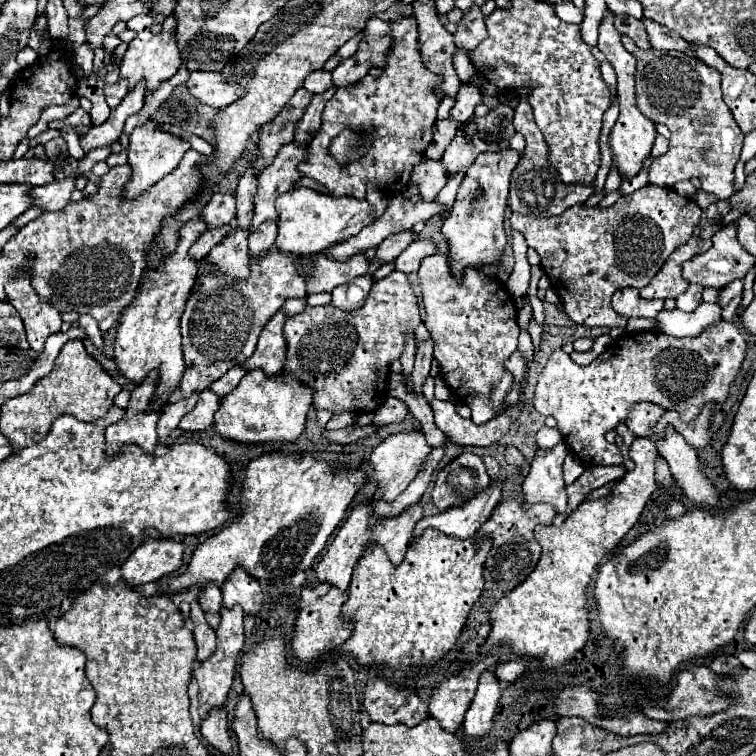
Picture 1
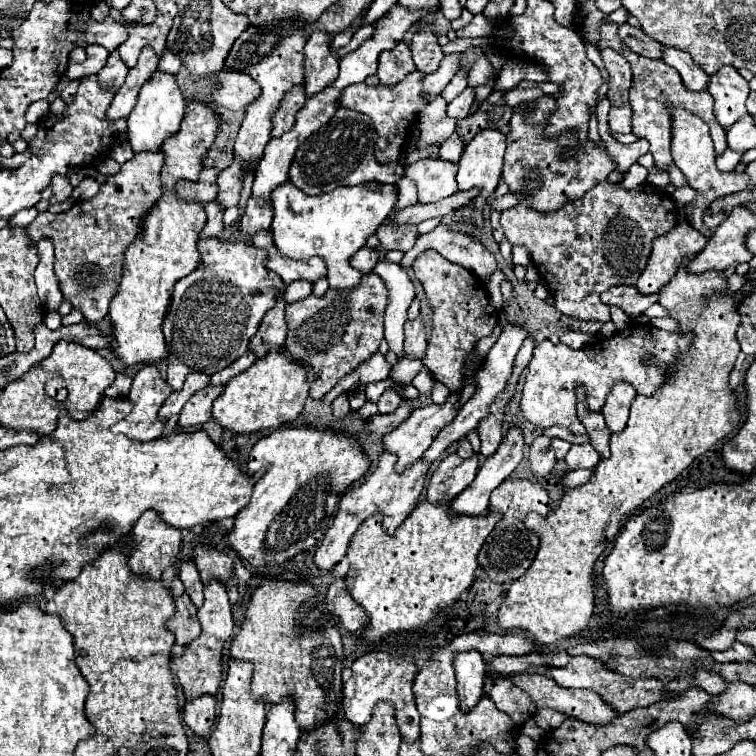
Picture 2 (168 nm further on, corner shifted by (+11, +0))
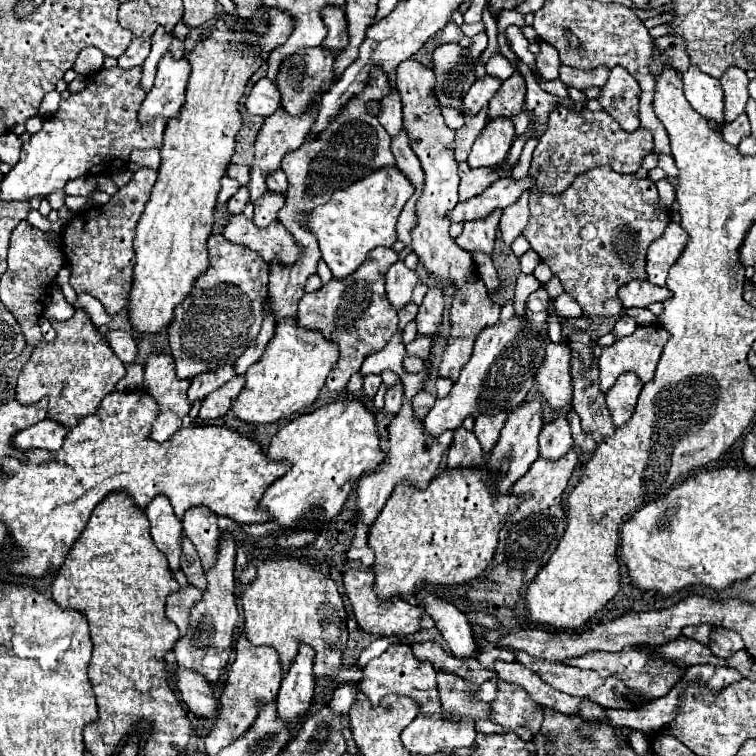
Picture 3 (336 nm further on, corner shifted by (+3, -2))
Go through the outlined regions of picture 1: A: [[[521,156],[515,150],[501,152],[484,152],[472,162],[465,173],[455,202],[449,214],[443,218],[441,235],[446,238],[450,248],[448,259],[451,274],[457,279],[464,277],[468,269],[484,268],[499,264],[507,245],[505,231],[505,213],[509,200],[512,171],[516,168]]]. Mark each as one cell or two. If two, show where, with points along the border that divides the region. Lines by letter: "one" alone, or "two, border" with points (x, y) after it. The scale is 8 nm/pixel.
A: one

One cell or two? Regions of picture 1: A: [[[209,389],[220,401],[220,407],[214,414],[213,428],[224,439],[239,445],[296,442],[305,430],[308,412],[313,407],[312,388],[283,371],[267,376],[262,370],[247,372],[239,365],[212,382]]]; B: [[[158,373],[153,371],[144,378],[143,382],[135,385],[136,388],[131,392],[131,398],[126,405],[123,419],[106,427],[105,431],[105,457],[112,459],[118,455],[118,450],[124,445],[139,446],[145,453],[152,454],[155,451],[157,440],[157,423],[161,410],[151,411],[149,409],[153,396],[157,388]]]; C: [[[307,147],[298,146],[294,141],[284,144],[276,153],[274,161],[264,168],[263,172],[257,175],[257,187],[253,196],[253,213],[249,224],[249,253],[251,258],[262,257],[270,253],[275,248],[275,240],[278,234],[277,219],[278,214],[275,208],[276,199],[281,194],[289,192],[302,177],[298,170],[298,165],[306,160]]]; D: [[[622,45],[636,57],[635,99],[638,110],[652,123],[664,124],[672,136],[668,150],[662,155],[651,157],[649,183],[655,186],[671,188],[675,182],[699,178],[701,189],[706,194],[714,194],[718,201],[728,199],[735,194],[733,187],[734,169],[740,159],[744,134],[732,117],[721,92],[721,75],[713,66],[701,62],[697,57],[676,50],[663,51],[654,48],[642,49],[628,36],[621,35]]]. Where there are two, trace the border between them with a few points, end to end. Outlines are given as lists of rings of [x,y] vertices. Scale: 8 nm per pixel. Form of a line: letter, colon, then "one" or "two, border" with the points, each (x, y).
A: two, border (247, 372), (235, 387), (221, 401)
B: one
C: two, border (276, 221), (263, 221), (249, 233)
D: one

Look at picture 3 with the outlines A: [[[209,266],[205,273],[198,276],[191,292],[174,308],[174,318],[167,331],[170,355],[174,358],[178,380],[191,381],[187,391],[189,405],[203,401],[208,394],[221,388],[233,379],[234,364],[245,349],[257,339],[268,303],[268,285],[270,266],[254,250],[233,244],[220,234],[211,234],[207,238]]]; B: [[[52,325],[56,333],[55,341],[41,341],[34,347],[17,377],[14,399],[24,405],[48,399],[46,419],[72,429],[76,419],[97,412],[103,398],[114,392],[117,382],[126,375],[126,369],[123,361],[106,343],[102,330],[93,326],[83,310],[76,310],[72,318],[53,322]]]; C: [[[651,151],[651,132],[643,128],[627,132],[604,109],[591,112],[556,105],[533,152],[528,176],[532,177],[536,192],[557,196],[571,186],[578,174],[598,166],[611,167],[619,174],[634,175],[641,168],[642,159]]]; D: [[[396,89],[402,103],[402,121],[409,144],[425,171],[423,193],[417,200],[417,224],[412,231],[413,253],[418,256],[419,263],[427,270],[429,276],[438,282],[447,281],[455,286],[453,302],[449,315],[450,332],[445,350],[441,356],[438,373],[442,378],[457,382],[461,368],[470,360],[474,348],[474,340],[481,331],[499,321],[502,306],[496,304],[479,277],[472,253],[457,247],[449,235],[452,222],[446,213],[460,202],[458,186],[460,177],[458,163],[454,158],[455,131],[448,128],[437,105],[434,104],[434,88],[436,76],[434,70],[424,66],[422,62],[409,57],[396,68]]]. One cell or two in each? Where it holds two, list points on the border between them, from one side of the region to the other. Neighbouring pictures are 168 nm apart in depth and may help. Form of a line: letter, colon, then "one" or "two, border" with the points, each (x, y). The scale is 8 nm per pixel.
A: two, border (233, 365), (223, 365), (216, 370), (195, 375), (189, 380)
B: one
C: one
D: one

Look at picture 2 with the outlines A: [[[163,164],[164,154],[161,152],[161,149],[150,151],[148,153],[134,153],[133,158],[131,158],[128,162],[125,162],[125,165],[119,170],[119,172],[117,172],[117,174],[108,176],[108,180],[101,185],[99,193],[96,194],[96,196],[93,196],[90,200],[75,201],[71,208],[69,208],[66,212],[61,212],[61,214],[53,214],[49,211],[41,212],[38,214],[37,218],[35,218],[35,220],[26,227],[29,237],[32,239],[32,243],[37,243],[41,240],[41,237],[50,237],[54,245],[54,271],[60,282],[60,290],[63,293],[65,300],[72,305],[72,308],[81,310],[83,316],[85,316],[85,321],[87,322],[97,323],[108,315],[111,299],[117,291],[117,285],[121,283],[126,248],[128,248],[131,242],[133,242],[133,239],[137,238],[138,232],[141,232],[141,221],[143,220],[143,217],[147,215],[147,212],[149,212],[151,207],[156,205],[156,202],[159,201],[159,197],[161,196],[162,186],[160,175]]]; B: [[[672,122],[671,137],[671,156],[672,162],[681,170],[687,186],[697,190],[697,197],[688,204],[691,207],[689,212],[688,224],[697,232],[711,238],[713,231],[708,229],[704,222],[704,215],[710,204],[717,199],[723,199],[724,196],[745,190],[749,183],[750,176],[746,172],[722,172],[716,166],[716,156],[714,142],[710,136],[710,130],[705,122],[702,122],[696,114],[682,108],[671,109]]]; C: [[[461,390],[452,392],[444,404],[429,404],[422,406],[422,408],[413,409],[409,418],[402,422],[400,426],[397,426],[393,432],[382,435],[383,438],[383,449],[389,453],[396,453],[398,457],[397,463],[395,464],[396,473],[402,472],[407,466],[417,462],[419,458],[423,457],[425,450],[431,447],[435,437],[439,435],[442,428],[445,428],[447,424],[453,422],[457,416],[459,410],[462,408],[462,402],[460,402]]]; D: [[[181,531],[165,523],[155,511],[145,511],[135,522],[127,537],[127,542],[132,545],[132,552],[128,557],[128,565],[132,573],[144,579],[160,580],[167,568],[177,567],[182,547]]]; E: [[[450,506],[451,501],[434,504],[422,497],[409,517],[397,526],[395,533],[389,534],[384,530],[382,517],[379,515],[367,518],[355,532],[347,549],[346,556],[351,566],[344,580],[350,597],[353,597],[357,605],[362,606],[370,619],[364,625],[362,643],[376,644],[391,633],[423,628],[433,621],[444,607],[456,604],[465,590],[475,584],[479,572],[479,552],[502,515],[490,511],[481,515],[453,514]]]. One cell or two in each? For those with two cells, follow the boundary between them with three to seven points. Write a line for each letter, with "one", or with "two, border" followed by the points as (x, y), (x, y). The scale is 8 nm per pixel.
A: one
B: one
C: one
D: one
E: one

